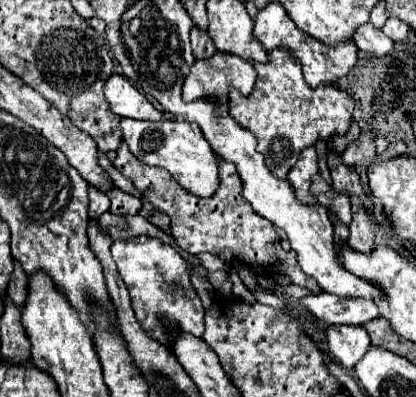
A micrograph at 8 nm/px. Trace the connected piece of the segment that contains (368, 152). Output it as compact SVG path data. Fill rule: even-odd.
M362 131L358 141L348 145L348 149L342 153L342 163L348 167L356 167L360 171L360 165L368 165L376 161L376 149L374 149L374 133Z

